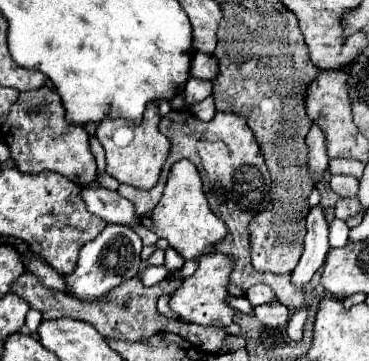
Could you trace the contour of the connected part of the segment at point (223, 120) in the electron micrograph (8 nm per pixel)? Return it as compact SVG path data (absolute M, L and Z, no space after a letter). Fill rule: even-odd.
M172 110L170 114L166 114L160 122L160 132L164 136L168 136L168 140L172 142L172 154L166 160L166 166L162 168L160 180L154 188L150 190L138 190L134 186L120 186L118 192L120 196L128 198L134 206L136 212L140 216L148 214L156 204L160 194L160 188L164 188L164 180L168 176L170 166L174 164L174 160L178 158L190 158L190 150L196 150L196 154L200 156L200 166L202 166L202 184L204 184L204 192L206 198L210 202L210 208L214 210L216 216L220 216L220 220L224 220L224 224L228 226L228 236L216 246L216 252L222 254L230 254L230 258L234 258L234 272L229 280L228 292L234 295L245 293L250 286L254 284L268 284L276 298L290 310L298 310L304 306L304 296L306 296L306 288L298 288L292 284L292 276L290 274L260 274L254 272L252 264L250 264L250 232L248 232L248 224L250 220L262 212L270 200L270 174L268 168L264 164L264 156L260 152L260 146L252 134L252 130L248 128L246 120L238 114L230 114L230 112L216 112L216 116L210 122L202 122L198 120L192 112L188 110Z

